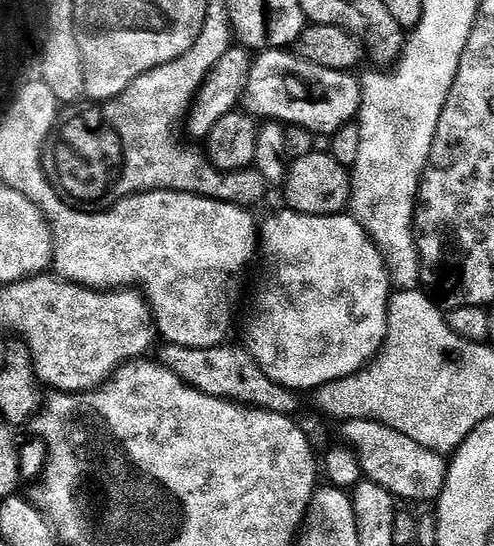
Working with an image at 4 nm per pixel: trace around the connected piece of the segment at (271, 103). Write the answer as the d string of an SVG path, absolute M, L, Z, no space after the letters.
M264 49L252 60L241 105L256 119L305 127L316 135L330 135L358 118L362 84L355 75L351 71L342 73L317 67L317 63L309 63L295 51Z

